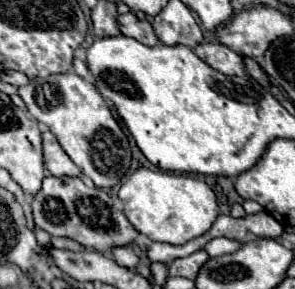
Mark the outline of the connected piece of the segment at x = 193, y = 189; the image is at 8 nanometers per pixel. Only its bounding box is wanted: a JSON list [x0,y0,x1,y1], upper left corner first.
[119,168,219,246]

